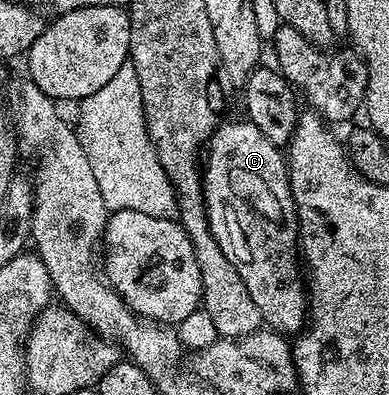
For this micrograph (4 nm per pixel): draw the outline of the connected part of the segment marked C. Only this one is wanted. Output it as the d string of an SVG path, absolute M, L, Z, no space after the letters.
M240 120L241 122L222 121L217 127L217 131L210 136L207 149L203 154L203 181L205 184L205 211L209 217L209 227L211 228L211 236L219 244L219 248L223 250L223 256L227 256L227 260L231 260L231 264L235 264L235 268L239 272L239 277L243 279L243 284L247 287L247 292L251 295L251 300L255 304L255 308L259 308L262 323L270 330L276 330L282 336L296 336L305 329L307 325L307 286L297 275L297 266L299 270L299 231L297 228L297 209L295 208L295 200L291 192L291 175L289 172L289 163L286 155L283 153L282 147L271 144L271 140L267 140L267 136L263 136L263 132L259 132L259 128L255 128L255 124L248 120Z

